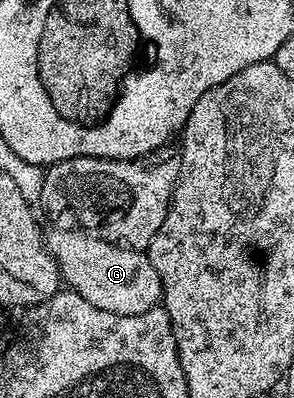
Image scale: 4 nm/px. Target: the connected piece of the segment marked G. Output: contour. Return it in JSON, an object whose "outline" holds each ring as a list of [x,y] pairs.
{"outline":[[[71,227],[56,228],[46,236],[48,253],[58,266],[61,281],[71,291],[82,294],[82,298],[86,298],[86,302],[90,302],[90,306],[98,306],[98,310],[110,310],[110,314],[133,316],[134,314],[142,314],[161,303],[162,289],[158,270],[154,270],[147,254],[135,248],[125,248],[122,244],[111,244],[100,236],[89,234],[79,227]]]}

